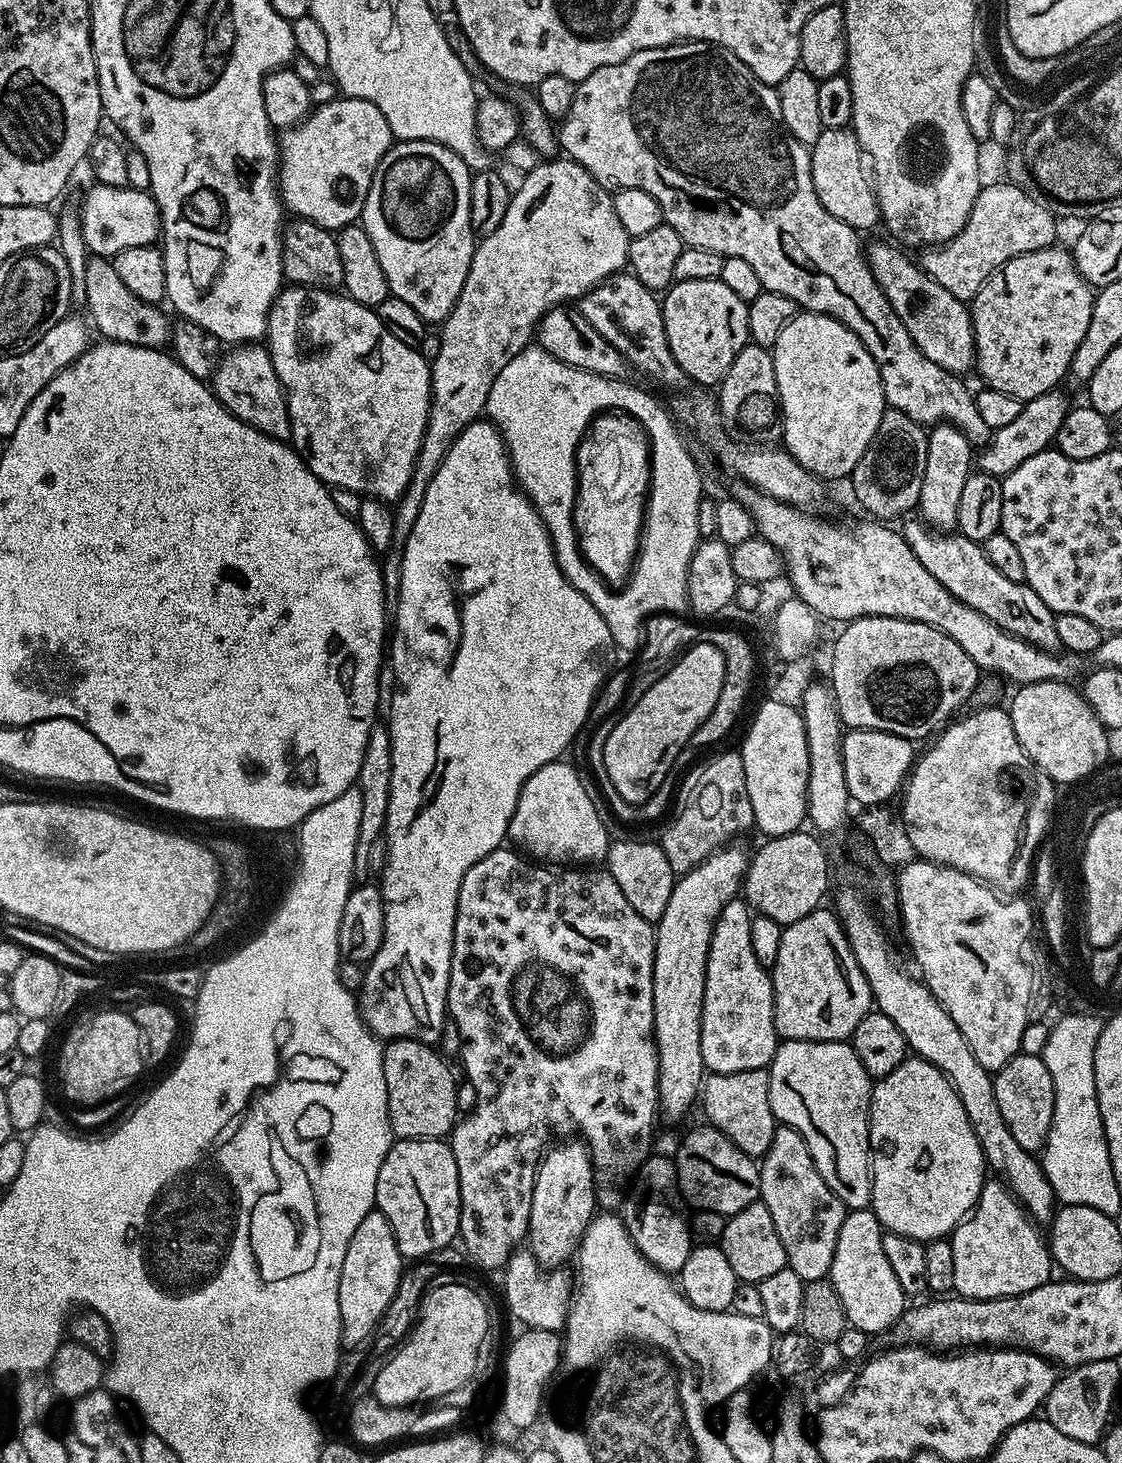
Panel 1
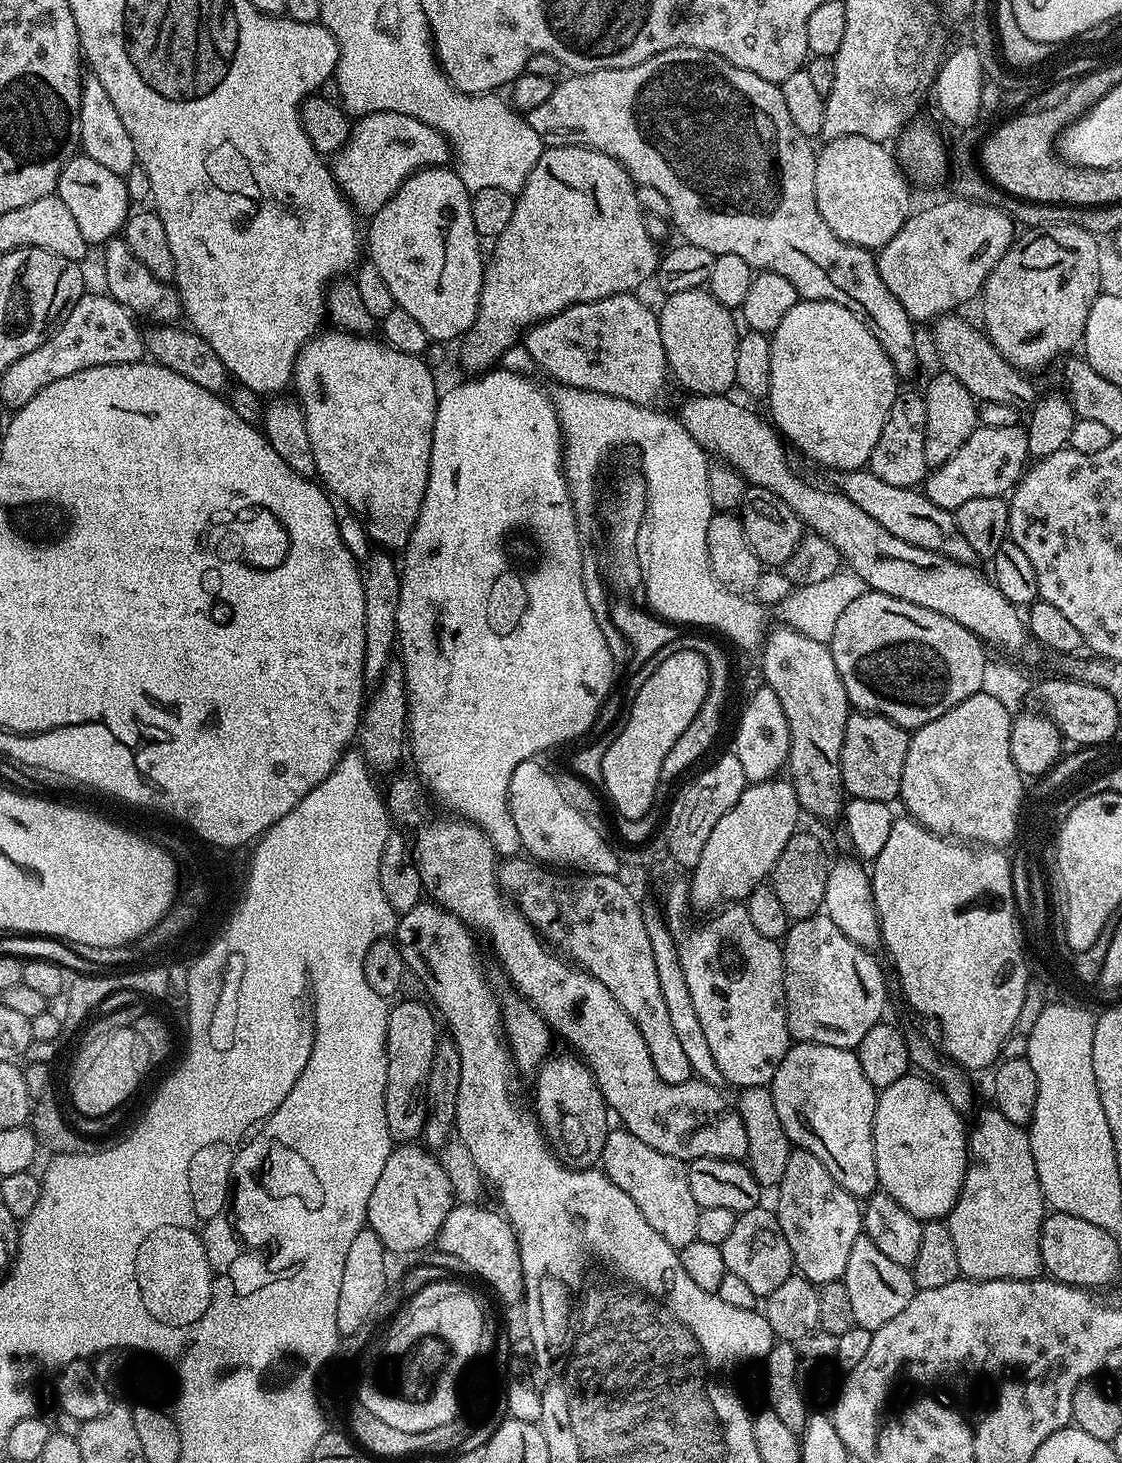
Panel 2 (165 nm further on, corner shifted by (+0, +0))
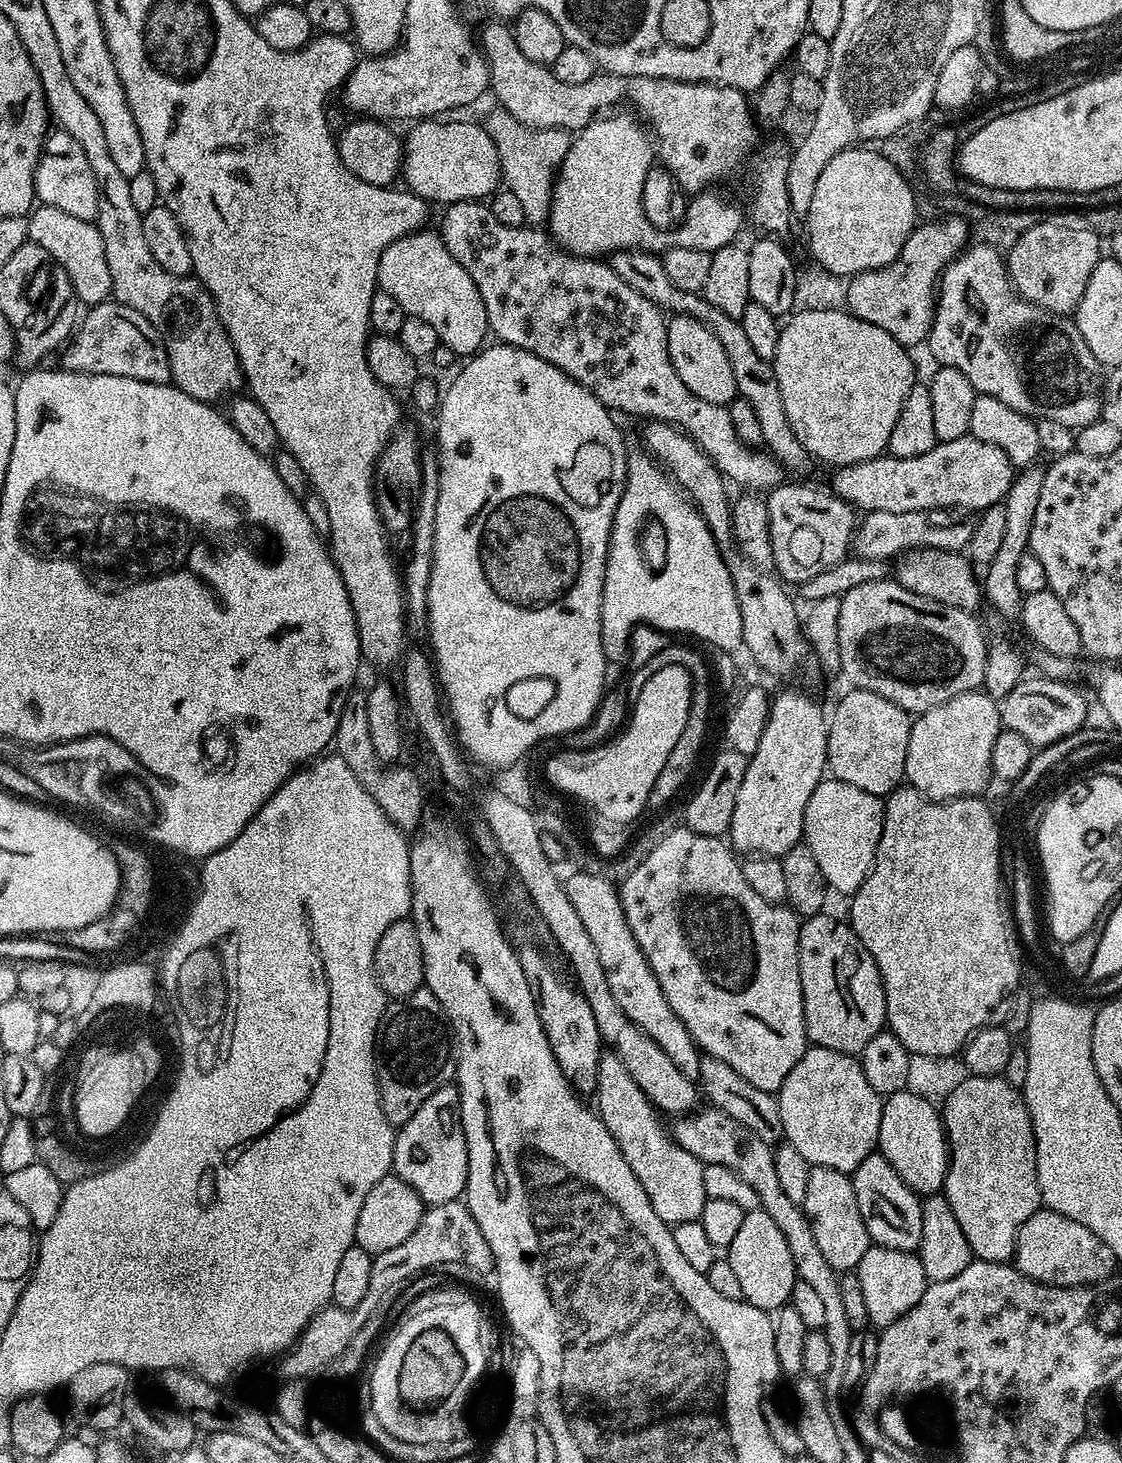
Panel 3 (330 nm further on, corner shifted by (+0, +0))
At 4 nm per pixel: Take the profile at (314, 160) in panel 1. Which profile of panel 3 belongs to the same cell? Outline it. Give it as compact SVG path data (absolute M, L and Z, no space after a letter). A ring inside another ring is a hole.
M452 118L418 120L409 127L412 129L408 137L405 135L402 140L403 187L433 205L447 206L463 200L483 201L491 197L501 183L500 155L496 144L483 123L448 119Z

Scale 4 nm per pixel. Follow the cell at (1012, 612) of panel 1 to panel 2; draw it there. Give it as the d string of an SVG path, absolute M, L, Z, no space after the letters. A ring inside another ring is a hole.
M857 470L855 472L840 472L839 491L844 493L854 506L862 506L878 526L886 526L894 538L902 538L902 542L910 542L914 546L922 546L926 550L934 550L960 564L972 564L977 559L976 552L966 542L962 530L958 530L955 515L949 509L936 506L930 502L923 491L916 488L899 488L890 486L890 482L882 482L873 472Z

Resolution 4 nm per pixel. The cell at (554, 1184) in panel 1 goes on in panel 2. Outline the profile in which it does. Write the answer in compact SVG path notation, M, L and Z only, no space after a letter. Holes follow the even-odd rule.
M575 1054L549 1055L536 1076L534 1111L553 1152L569 1166L587 1168L599 1161L610 1131L610 1109L588 1065Z

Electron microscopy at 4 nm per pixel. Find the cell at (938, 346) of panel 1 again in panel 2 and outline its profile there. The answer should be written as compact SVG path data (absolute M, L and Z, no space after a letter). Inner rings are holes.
M948 314L939 321L940 329L936 332L936 352L940 355L943 371L950 373L977 401L1003 402L1006 406L1014 406L1028 410L1035 405L1038 391L1028 381L1029 377L1016 368L997 348L988 341L987 335L979 327L976 328L960 314Z

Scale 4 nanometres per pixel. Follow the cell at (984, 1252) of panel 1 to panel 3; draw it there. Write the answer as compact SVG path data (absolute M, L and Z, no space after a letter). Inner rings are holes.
M968 1074L943 1100L942 1119L950 1145L948 1173L942 1195L950 1202L954 1218L958 1218L958 1226L962 1226L966 1242L970 1242L973 1257L986 1262L1009 1263L1016 1254L1016 1239L1018 1230L1022 1230L1022 1222L1042 1207L1036 1173L1036 1139L1021 1089L1015 1088L1003 1075Z

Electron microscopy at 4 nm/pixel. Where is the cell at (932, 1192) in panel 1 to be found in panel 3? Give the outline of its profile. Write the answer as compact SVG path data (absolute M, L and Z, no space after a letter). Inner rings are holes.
M907 1090L895 1092L884 1100L878 1151L898 1170L898 1178L906 1182L921 1197L939 1193L948 1173L950 1145L946 1139L944 1121L937 1105Z

